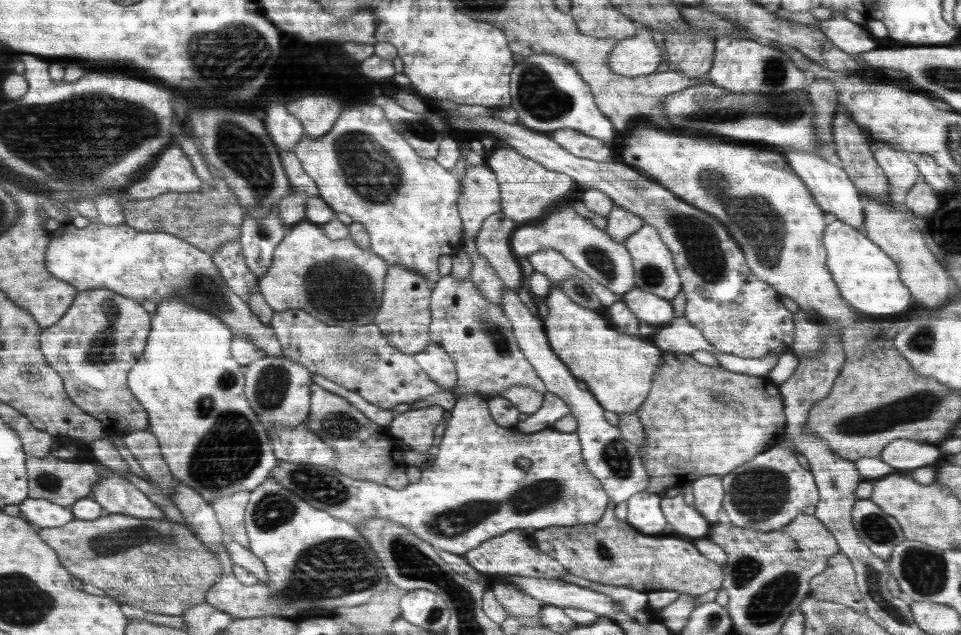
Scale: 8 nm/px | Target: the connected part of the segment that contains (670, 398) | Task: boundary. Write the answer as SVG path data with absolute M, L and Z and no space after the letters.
M662 350L660 365L653 374L650 392L636 412L645 432L644 446L638 450L651 476L647 486L651 493L683 487L704 475L723 477L785 438L782 397L777 384L767 375L756 377L732 373L722 367L710 368L675 350Z

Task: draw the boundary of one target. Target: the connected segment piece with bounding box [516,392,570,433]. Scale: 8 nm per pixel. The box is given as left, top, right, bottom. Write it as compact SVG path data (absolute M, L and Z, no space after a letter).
M546 392L543 394L543 405L532 416L519 421L516 428L522 433L534 433L548 428L564 415L570 412L568 404L556 394Z

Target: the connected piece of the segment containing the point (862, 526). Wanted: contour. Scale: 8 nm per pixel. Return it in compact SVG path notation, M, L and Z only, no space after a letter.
M858 499L851 512L853 527L868 548L886 562L893 548L905 541L901 526L875 502Z

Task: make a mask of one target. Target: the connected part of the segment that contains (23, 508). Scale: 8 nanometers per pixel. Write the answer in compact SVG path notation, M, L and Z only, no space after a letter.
M29 496L18 505L20 514L39 528L60 527L75 519L71 507L54 504L49 500L33 499Z

